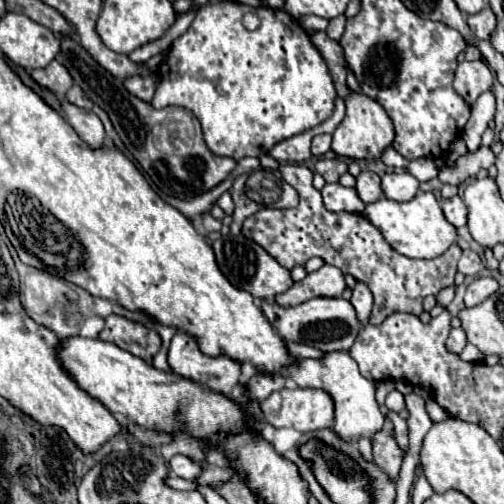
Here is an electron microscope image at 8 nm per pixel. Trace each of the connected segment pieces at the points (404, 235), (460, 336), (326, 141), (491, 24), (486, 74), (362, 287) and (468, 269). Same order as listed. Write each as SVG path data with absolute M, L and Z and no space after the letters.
M419 191L411 201L399 203L381 197L379 201L365 207L363 215L381 231L381 235L387 239L387 243L405 257L415 259L433 259L439 257L449 249L449 245L457 239L457 229L445 219L441 211L441 203L435 199L433 193Z
M459 327L459 329L451 329L449 337L447 337L447 351L451 353L461 353L463 347L467 343L467 337L465 337L465 331Z
M329 133L315 135L315 137L313 137L311 153L313 153L315 157L321 157L321 155L325 155L329 149L331 149L331 135L329 135Z
M487 7L487 9L483 9L483 11L477 13L477 15L469 15L469 17L467 17L467 23L469 23L471 31L473 31L479 39L489 39L491 33L495 31L497 19L495 19L493 11Z
M463 61L457 65L453 87L465 99L465 103L473 107L475 99L483 91L493 89L493 73L485 61Z
M357 283L355 285L353 297L351 297L351 305L355 307L359 323L361 325L367 323L369 315L371 315L371 309L373 309L373 295L371 295L371 291L369 291L369 287L365 283Z
M469 249L463 251L463 255L459 259L459 271L465 277L475 277L481 271L481 267L483 267L483 263L475 251L469 251Z

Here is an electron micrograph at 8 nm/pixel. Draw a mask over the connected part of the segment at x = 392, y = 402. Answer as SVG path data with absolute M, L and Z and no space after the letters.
M391 391L391 393L387 395L387 399L385 399L385 405L387 405L391 411L399 413L401 409L405 409L405 399L403 399L403 395L401 395L399 391Z

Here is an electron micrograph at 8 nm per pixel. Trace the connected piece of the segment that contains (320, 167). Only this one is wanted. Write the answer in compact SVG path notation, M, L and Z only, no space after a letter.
M319 159L315 169L327 183L337 183L339 177L347 171L347 163L341 159Z

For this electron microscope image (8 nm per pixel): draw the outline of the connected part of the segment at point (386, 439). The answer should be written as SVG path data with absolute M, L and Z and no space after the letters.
M389 419L385 421L385 427L373 437L373 457L375 457L375 463L387 475L391 475L391 481L399 479L403 451L397 447L393 439L393 425L389 423Z

